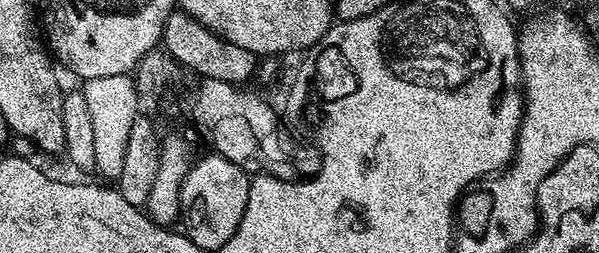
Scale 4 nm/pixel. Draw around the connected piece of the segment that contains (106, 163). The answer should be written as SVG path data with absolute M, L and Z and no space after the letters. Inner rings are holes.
M129 75L102 77L85 80L82 90L89 106L94 128L94 169L108 181L116 181L124 167L124 155L132 121L139 114L140 95L135 80ZM108 178L108 179L107 179Z

